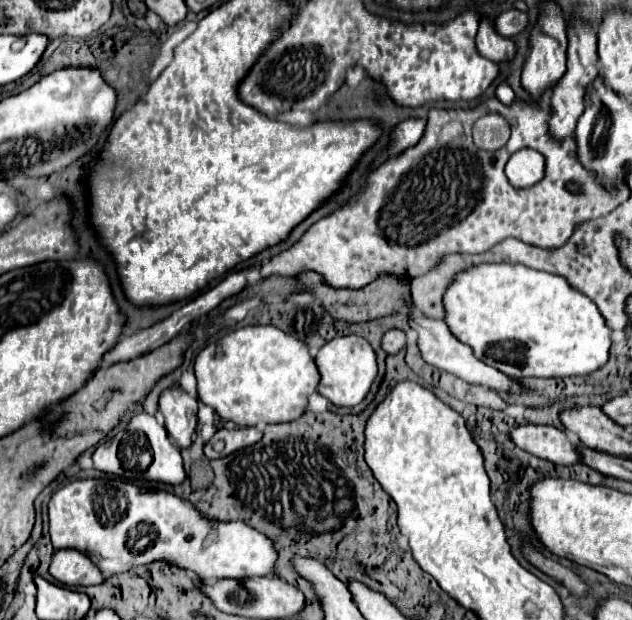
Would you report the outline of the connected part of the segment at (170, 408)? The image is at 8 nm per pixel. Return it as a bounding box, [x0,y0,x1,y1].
[160,388,198,450]

